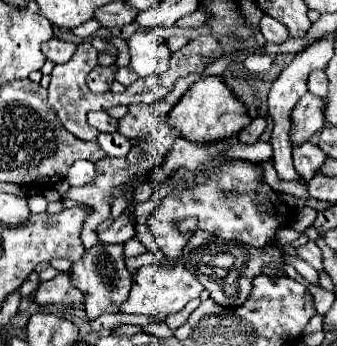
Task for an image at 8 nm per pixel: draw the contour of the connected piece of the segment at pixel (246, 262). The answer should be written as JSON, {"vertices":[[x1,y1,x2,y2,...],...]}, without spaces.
{"vertices":[[197,231,191,241,187,243,187,249,183,249,183,255,175,261,183,261,187,265,187,269,191,269,191,273,195,273,195,277,199,277,201,285,211,293,211,297,225,307,239,307,243,305,243,301,247,301,249,293,251,293,251,281,261,275,263,267,273,267,277,271,283,271,283,257,281,257,281,249,277,247,249,247,245,243,237,243,237,241,223,241,219,237,211,237,205,231]]}

